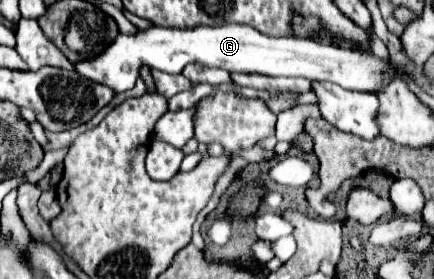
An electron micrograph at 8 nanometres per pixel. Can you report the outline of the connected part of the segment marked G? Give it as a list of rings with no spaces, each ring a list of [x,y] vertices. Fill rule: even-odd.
[[[223,24],[223,26],[195,26],[195,28],[159,28],[137,30],[135,34],[117,34],[117,38],[97,56],[75,62],[75,70],[99,84],[113,88],[115,92],[127,92],[135,86],[139,70],[143,66],[161,70],[167,74],[179,74],[187,64],[205,64],[223,68],[227,72],[255,72],[265,76],[301,76],[307,80],[329,80],[349,90],[379,92],[387,84],[397,80],[415,80],[407,64],[397,64],[391,58],[377,58],[373,52],[343,50],[339,46],[325,46],[305,38],[271,38],[245,24]]]

